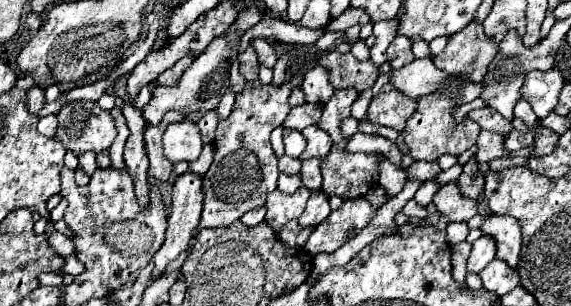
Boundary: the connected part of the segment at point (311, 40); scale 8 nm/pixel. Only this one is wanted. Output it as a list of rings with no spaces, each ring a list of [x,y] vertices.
[[[264,17],[256,27],[248,29],[242,43],[240,43],[240,51],[244,51],[252,39],[256,37],[264,37],[262,33],[270,33],[270,39],[278,41],[278,43],[290,43],[290,45],[314,45],[322,35],[324,35],[326,27],[320,29],[310,29],[310,27],[302,27],[296,23],[286,23],[278,17]]]

